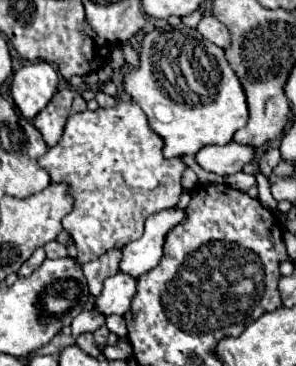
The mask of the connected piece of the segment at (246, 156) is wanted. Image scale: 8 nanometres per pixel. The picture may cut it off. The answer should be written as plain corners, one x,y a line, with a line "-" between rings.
231,141
227,145
209,145
201,149
195,155
195,159
205,171
225,177
225,175
233,175
241,171
247,163
255,159
255,155
257,155
255,147

